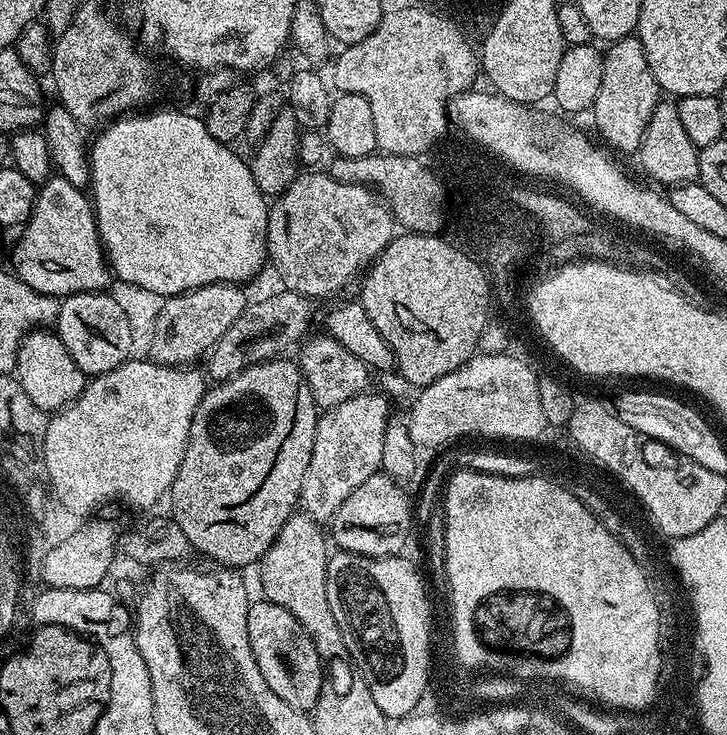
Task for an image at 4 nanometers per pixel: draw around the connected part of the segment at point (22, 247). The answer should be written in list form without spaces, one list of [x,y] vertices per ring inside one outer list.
[[[59,174],[49,176],[45,184],[39,185],[32,213],[20,234],[12,248],[10,267],[30,290],[63,298],[79,292],[102,292],[108,283],[113,283],[114,273],[100,242],[89,193],[70,186]]]

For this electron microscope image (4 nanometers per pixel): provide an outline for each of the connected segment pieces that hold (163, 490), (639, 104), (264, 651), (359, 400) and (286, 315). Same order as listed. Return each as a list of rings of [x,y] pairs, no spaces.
[[[130,358],[124,364],[119,364],[114,370],[110,370],[101,376],[91,377],[85,383],[82,394],[78,399],[73,400],[67,408],[61,408],[59,412],[55,413],[48,421],[48,429],[46,430],[46,438],[44,439],[44,462],[42,465],[43,471],[47,473],[51,468],[78,468],[80,472],[90,472],[94,476],[80,476],[80,482],[86,482],[86,500],[80,500],[84,504],[90,504],[90,496],[92,496],[92,505],[97,510],[103,509],[104,504],[108,504],[111,500],[125,500],[132,508],[152,508],[160,499],[169,495],[174,478],[178,474],[178,466],[182,466],[183,447],[176,446],[172,448],[172,436],[180,436],[179,438],[187,437],[188,427],[194,418],[194,410],[198,410],[198,406],[202,402],[204,393],[206,391],[206,376],[203,371],[199,372],[199,367],[196,366],[173,366],[170,364],[157,364],[151,358],[145,360],[136,360],[137,358]]]
[[[633,34],[611,41],[604,52],[602,86],[598,89],[598,98],[594,98],[590,109],[590,117],[596,123],[597,130],[614,147],[635,153],[646,134],[646,126],[654,110],[661,103],[660,87],[654,78],[654,70],[650,70],[650,62],[646,62],[646,50],[642,50],[639,38]]]
[[[263,598],[248,605],[248,637],[250,650],[254,650],[254,662],[258,662],[258,670],[262,670],[262,678],[266,678],[266,686],[282,698],[292,708],[312,710],[319,700],[320,691],[326,683],[326,665],[310,634],[282,606]]]
[[[363,392],[319,415],[310,465],[300,487],[301,507],[317,522],[331,521],[332,516],[362,482],[379,473],[385,427],[390,413],[382,396]]]
[[[284,292],[266,301],[249,303],[239,318],[218,338],[212,351],[206,357],[206,372],[213,381],[228,380],[234,374],[246,370],[255,364],[261,364],[264,360],[273,360],[279,357],[288,347],[299,345],[309,335],[308,327],[312,324],[311,299],[299,296],[296,292]]]

